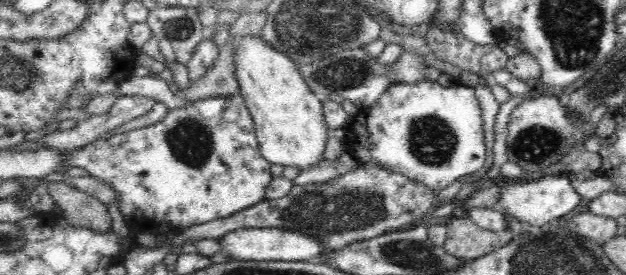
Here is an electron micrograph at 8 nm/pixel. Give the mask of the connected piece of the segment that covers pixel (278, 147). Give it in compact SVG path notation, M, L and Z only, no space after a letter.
M261 35L235 37L232 47L235 76L240 86L239 94L244 98L245 104L252 114L259 150L264 159L271 164L278 163L284 167L296 166L301 171L316 165L316 163L322 163L325 159L326 140L331 132L324 119L322 100L308 87L296 62L266 43Z

